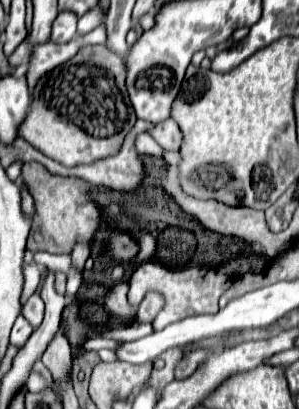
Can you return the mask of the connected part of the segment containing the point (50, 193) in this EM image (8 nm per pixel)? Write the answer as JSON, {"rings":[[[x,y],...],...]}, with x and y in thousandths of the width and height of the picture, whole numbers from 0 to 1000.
{"rings":[[[77,399],[70,443],[77,443],[77,452],[90,452],[90,467],[104,472],[110,491],[117,491],[110,555],[104,555],[104,570],[90,584],[97,614],[237,619],[237,609],[258,589],[304,594],[304,584],[324,570],[324,555],[338,545],[338,521],[331,521],[331,506],[304,491],[298,447],[284,447],[271,438],[244,438],[244,433],[171,428],[130,399]]]}

